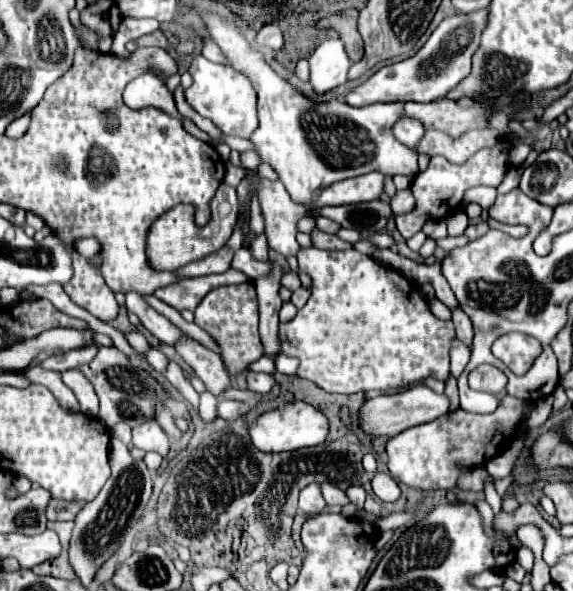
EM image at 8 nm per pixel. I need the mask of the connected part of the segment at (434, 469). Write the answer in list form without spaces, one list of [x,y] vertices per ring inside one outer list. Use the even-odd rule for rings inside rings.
[[[506,395],[494,413],[480,415],[480,413],[468,413],[460,409],[448,417],[446,415],[438,417],[436,421],[410,427],[398,433],[396,437],[390,437],[386,443],[390,475],[408,487],[454,491],[458,475],[460,475],[458,465],[464,465],[464,467],[480,465],[486,459],[488,435],[492,437],[496,433],[496,427],[504,421],[510,421],[510,439],[512,439],[516,427],[520,425],[524,417],[524,407],[526,407],[526,401],[516,401],[514,397]],[[480,441],[482,445],[476,445]]]

